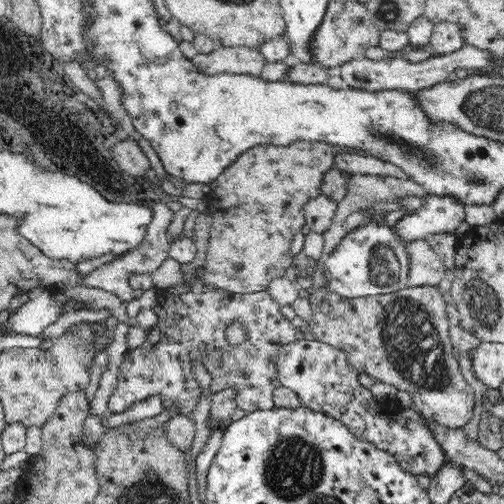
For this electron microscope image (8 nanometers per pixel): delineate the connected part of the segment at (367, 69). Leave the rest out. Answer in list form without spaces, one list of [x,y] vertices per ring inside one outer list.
[[[465,44],[460,50],[447,54],[430,56],[422,62],[412,63],[406,57],[400,58],[384,58],[377,61],[368,58],[351,60],[341,66],[340,75],[344,86],[351,89],[362,89],[368,92],[376,92],[379,90],[401,89],[413,92],[420,88],[428,88],[432,84],[446,81],[448,74],[456,70],[465,68],[469,72],[482,72],[491,68],[499,68],[496,66],[497,60],[488,50],[480,50],[475,46]]]

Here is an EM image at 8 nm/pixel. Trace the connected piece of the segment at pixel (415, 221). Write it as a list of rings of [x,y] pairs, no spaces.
[[[426,194],[422,206],[404,214],[392,226],[392,231],[396,239],[408,244],[418,239],[426,240],[433,234],[454,234],[465,216],[465,205],[453,196]]]

